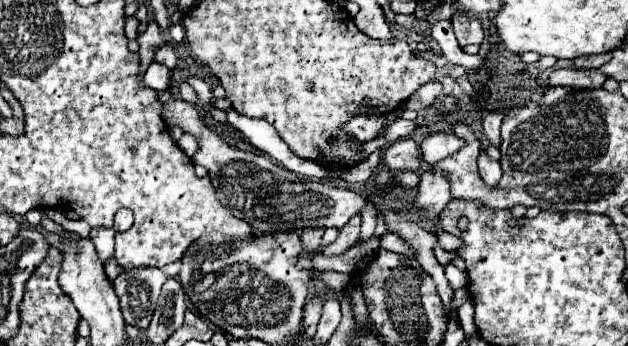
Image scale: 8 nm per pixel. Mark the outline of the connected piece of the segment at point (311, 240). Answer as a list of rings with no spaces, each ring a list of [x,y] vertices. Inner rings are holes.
[[[304,228],[304,230],[302,230],[302,236],[300,236],[304,250],[308,250],[310,254],[316,252],[318,246],[320,246],[322,234],[324,234],[324,228]]]

